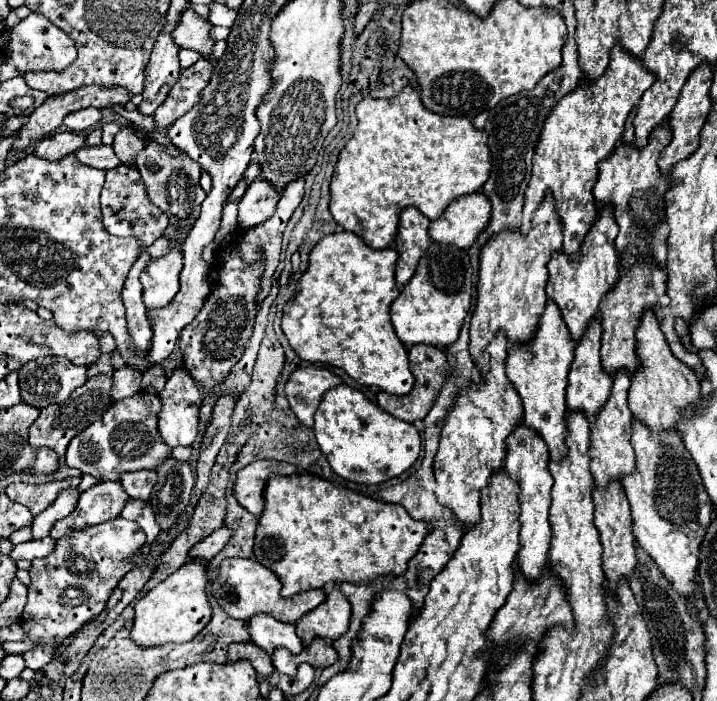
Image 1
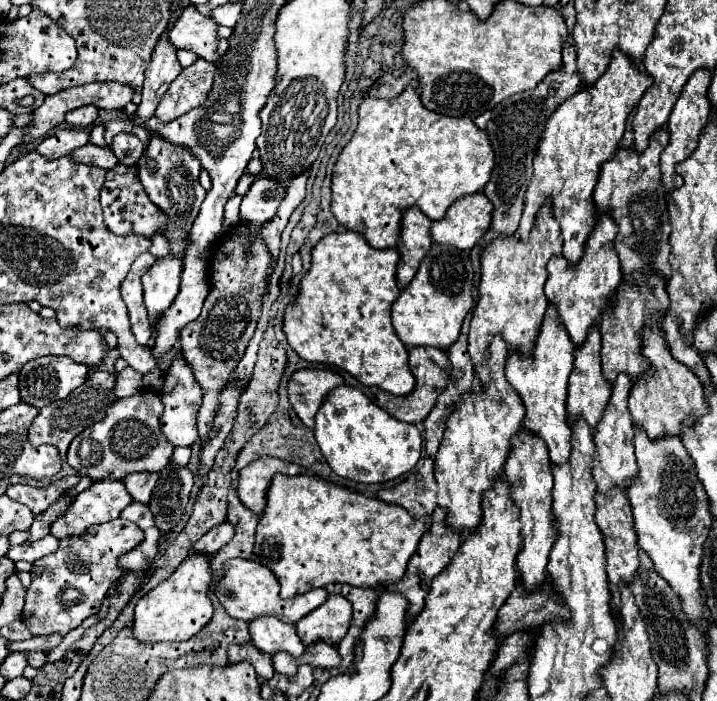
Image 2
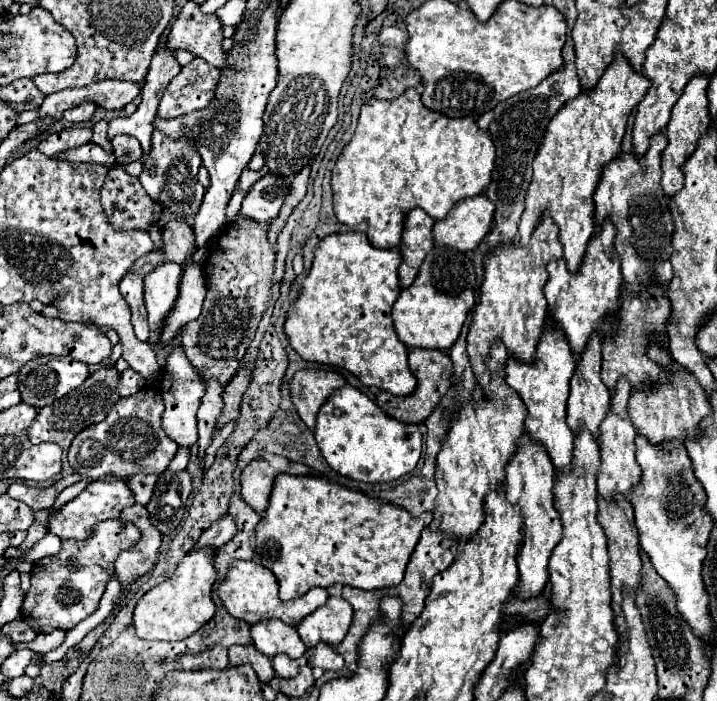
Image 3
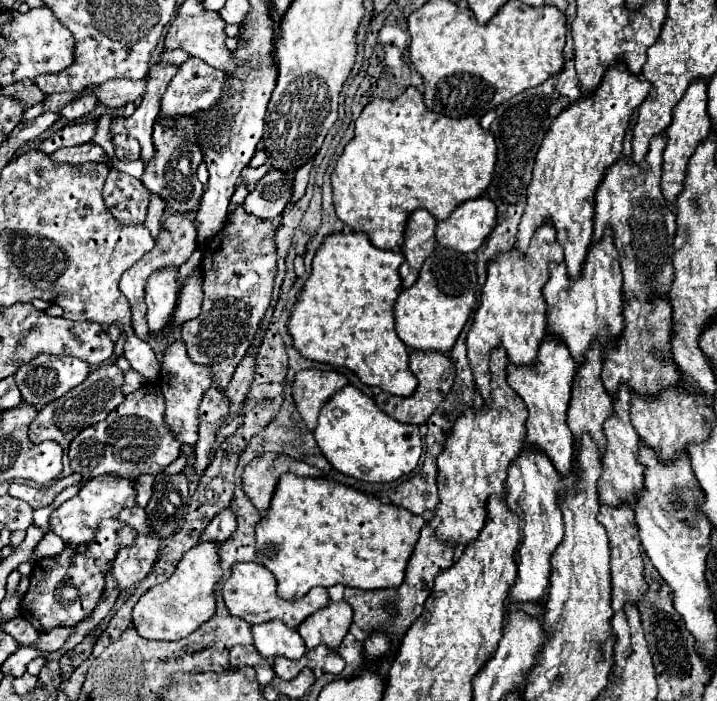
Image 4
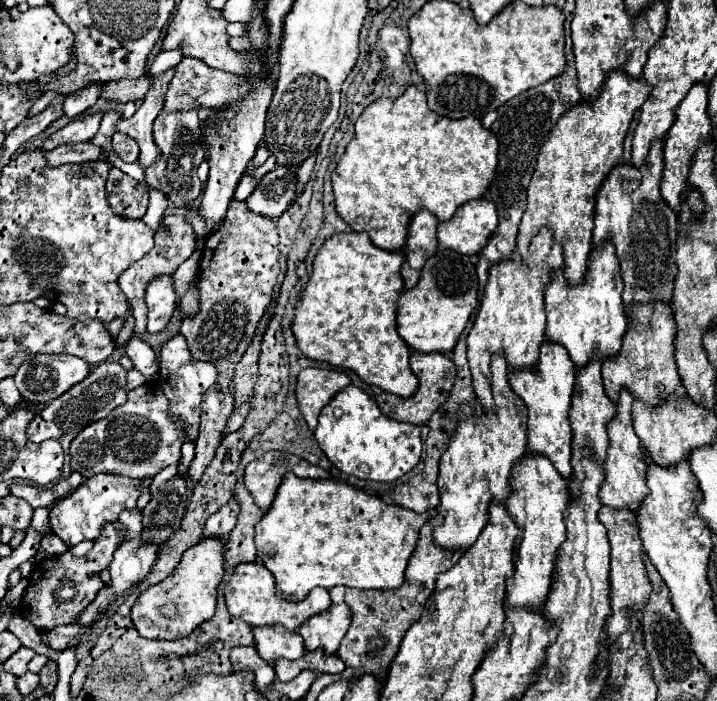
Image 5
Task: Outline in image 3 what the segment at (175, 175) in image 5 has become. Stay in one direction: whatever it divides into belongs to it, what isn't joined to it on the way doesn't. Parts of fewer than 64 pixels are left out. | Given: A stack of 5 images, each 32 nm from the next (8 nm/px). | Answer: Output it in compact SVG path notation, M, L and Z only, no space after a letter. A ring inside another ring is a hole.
M156 128L152 134L152 152L148 158L142 158L144 170L140 174L140 182L150 194L150 198L158 200L164 206L164 210L170 212L174 218L186 220L190 224L204 196L204 186L196 178L202 160L200 154L192 148L192 140L168 140L168 136L164 136L164 132Z

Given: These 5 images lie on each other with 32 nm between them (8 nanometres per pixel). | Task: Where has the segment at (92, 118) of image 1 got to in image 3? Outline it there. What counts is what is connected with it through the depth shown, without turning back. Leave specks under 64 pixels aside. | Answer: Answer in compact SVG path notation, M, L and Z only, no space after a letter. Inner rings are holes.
M84 100L84 104L78 104L76 108L68 108L68 112L64 112L64 120L74 122L74 124L86 122L92 118L94 110L96 110L96 104L92 104L90 100Z

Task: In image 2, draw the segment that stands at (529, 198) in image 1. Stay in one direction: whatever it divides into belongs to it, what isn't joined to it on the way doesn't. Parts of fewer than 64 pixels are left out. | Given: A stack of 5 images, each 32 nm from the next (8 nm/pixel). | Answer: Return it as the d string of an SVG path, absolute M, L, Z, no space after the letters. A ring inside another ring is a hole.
M614 50L612 62L602 78L594 86L582 88L556 108L544 128L542 142L534 156L534 176L526 190L526 206L518 228L522 242L528 240L538 210L550 204L552 216L558 220L562 230L564 258L570 266L578 264L584 254L584 244L598 220L592 192L598 182L600 166L614 158L614 152L620 148L618 144L624 134L626 118L650 86L650 76L636 68L626 54Z

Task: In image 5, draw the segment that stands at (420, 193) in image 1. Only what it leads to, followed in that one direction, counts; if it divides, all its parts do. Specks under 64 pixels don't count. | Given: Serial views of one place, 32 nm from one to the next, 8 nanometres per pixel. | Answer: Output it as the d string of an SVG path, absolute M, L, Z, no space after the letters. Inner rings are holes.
M408 86L396 100L380 98L372 102L356 120L356 136L346 146L332 176L336 210L354 232L368 232L372 242L382 250L400 250L408 240L406 230L416 210L426 208L440 222L446 222L462 204L484 198L496 174L496 160L498 140L478 118L452 120L438 116L426 106L426 94L416 86Z

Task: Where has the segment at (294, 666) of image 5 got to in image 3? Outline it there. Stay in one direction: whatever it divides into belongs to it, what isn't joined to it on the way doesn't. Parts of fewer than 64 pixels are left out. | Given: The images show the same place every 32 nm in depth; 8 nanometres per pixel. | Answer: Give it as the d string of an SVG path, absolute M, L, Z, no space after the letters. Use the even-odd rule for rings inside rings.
M282 654L274 656L272 664L274 664L274 670L280 678L292 678L298 674L298 668L300 668L300 660L292 660L292 658L282 656Z

